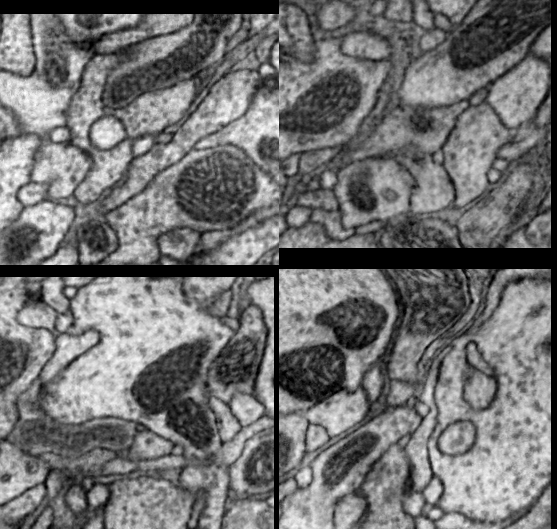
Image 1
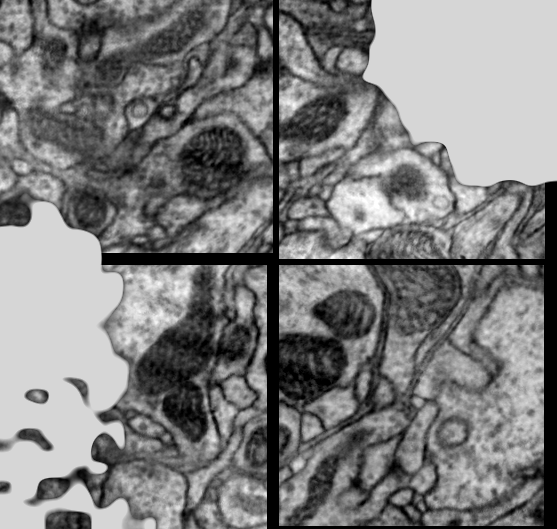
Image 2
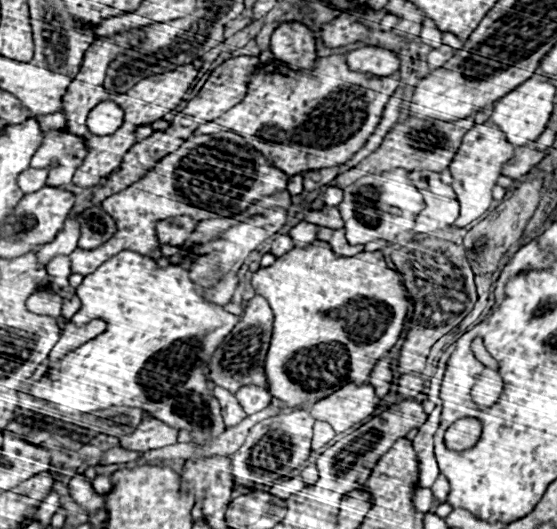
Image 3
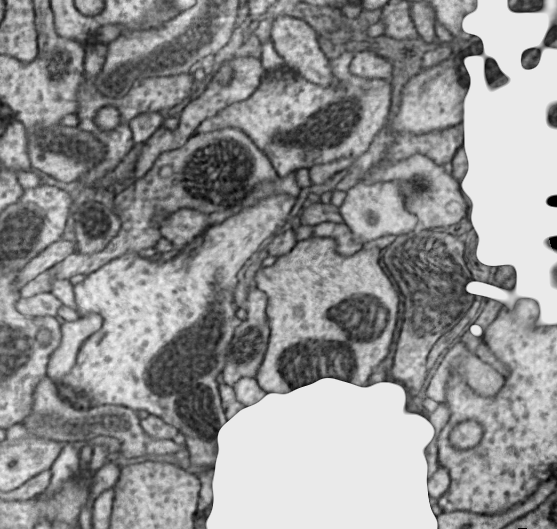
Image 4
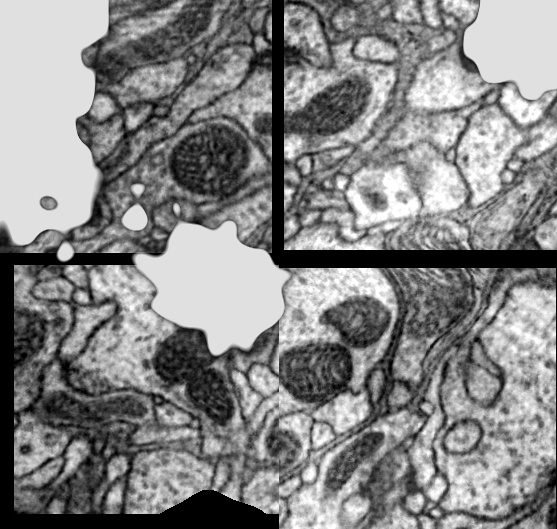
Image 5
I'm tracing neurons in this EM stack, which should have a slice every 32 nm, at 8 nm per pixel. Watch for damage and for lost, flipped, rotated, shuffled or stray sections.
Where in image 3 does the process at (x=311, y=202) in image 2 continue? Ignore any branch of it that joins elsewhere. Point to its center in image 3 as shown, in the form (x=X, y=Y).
(x=329, y=217)

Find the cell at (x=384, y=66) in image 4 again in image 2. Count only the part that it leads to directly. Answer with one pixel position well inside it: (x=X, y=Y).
(x=354, y=62)

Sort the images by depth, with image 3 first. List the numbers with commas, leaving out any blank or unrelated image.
3, 1, 5, 4, 2

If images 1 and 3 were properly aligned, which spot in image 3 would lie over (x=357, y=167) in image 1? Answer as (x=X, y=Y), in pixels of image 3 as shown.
(x=364, y=184)

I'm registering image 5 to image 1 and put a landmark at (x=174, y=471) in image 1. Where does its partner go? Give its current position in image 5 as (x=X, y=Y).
(x=192, y=444)

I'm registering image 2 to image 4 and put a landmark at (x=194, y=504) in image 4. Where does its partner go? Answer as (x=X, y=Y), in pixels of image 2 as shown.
(x=182, y=503)

